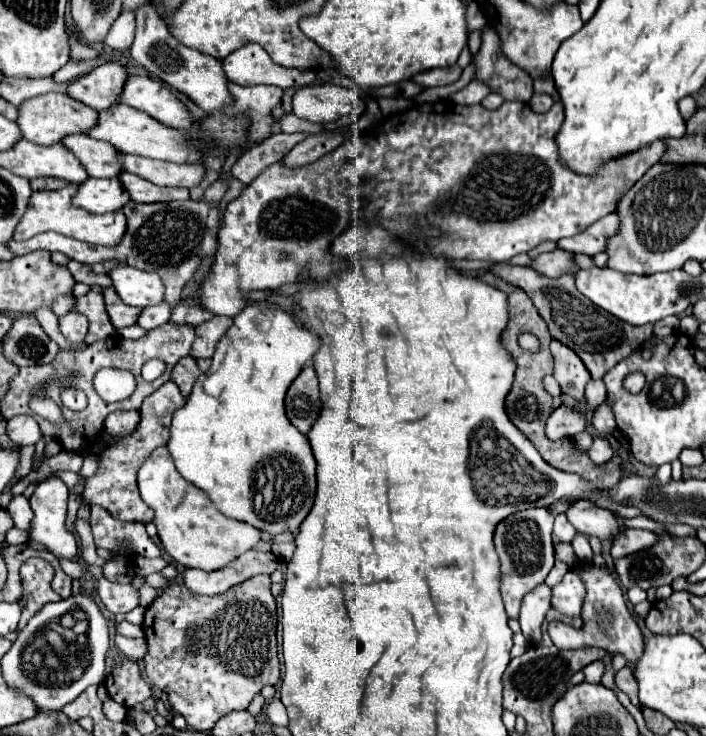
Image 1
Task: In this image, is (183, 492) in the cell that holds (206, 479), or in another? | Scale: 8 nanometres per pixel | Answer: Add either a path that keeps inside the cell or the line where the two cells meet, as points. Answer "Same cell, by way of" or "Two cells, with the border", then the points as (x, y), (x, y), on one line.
Two cells, with the border (167, 445), (177, 471), (189, 483), (201, 488), (201, 491), (207, 492), (209, 499), (212, 499), (212, 502), (221, 513), (234, 520), (242, 521)

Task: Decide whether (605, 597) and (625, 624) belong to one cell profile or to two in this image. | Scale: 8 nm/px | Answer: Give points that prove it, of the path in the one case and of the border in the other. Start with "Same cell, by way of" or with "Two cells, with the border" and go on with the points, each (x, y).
Same cell, by way of (614, 611)

